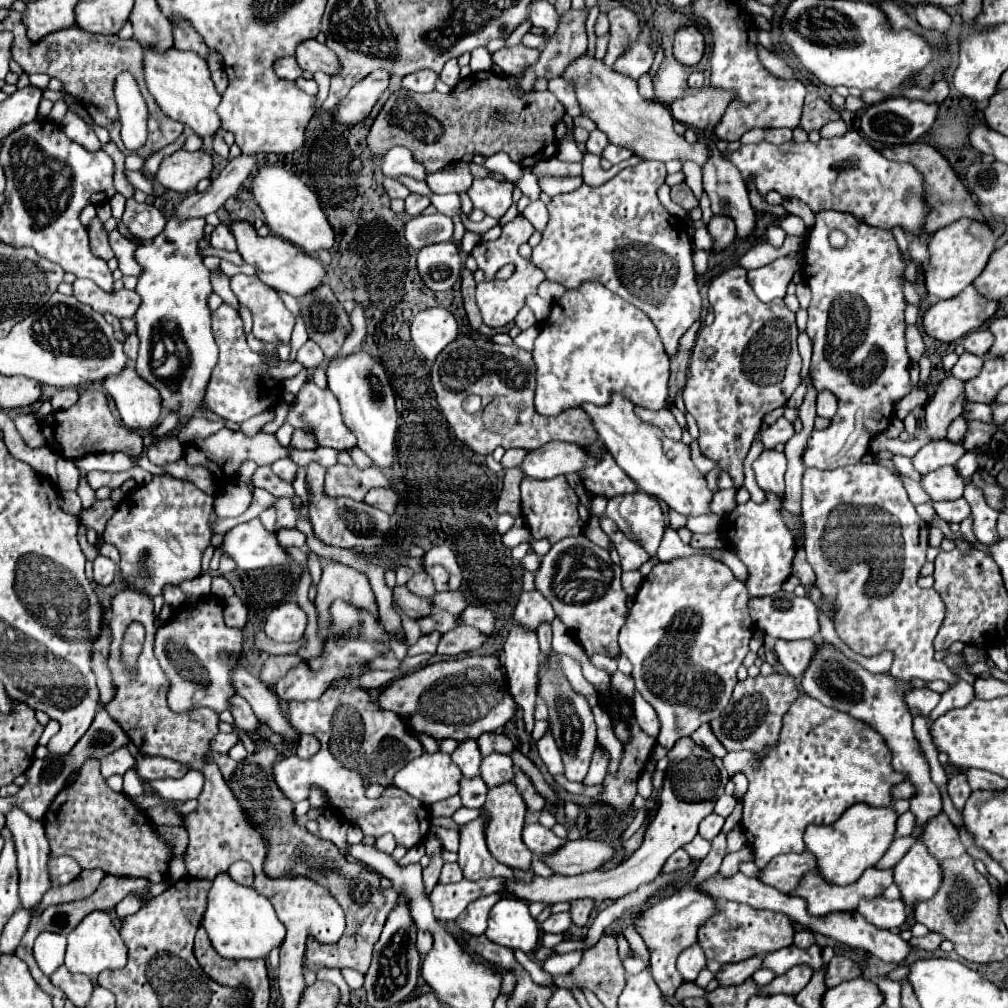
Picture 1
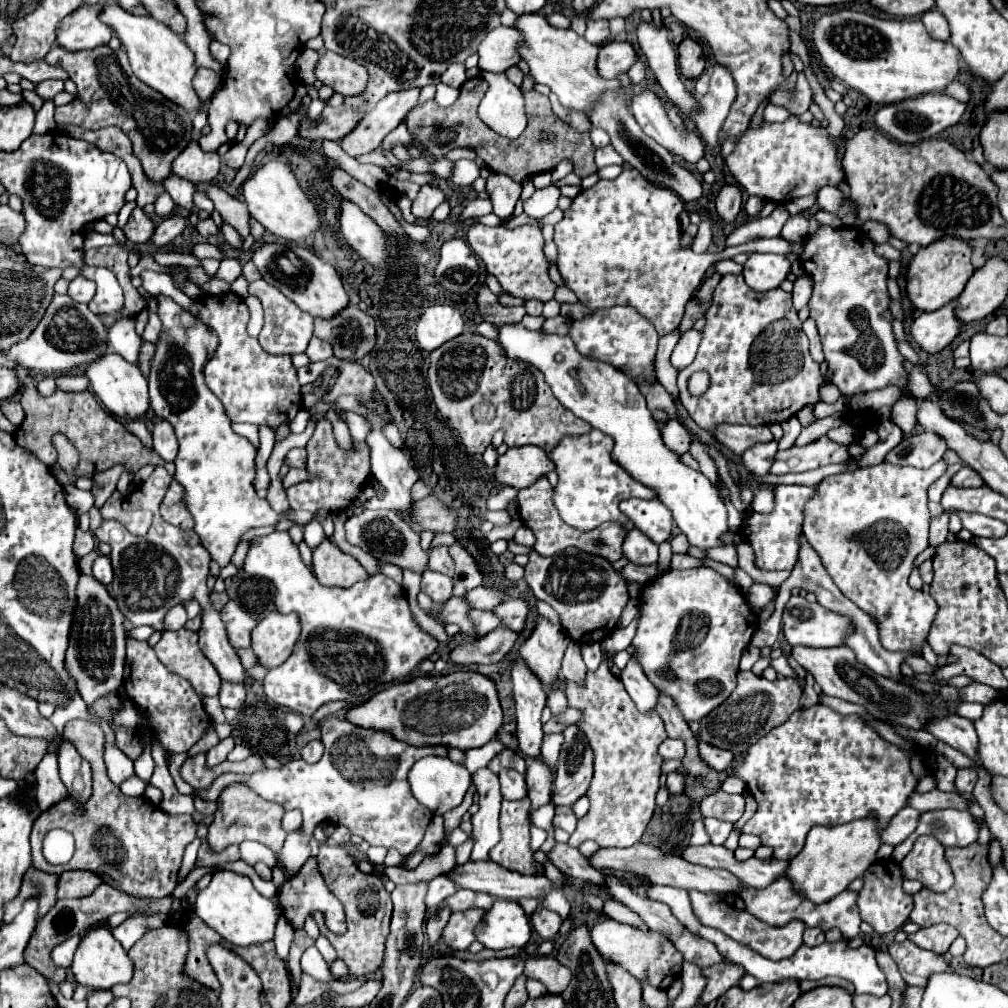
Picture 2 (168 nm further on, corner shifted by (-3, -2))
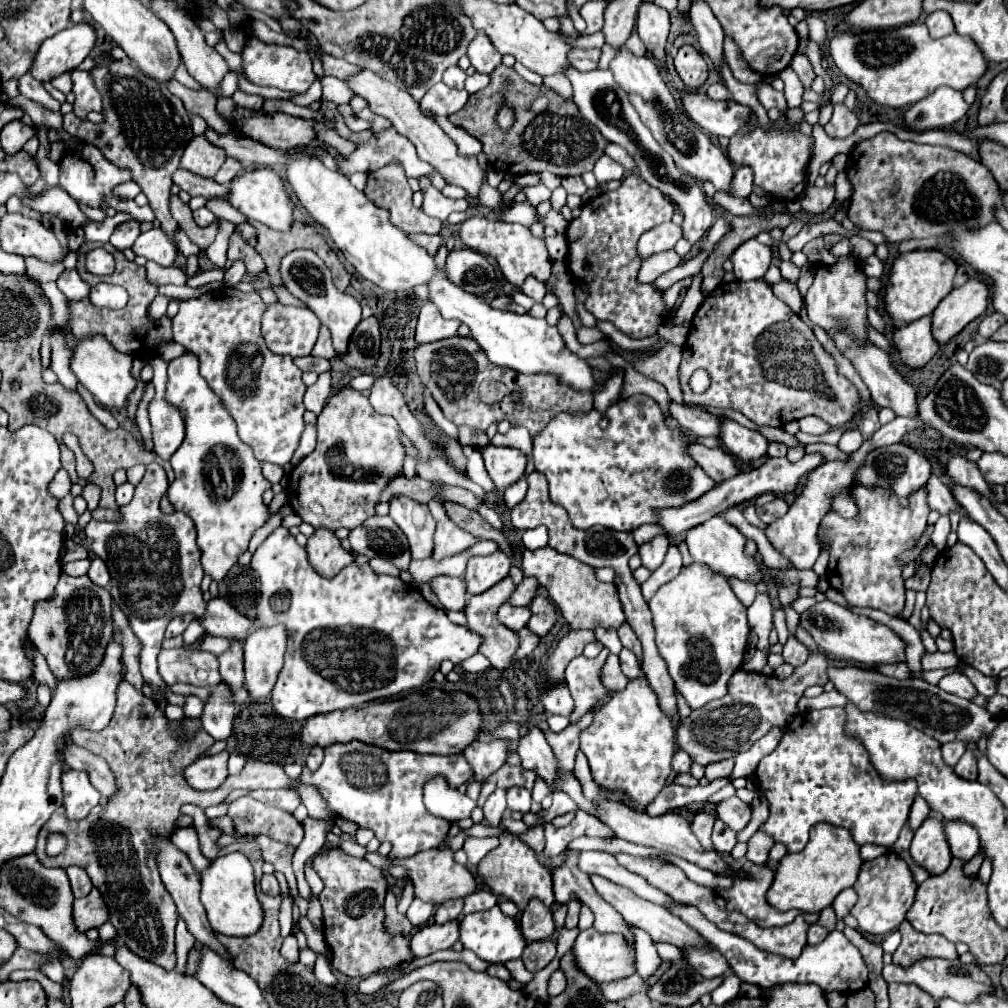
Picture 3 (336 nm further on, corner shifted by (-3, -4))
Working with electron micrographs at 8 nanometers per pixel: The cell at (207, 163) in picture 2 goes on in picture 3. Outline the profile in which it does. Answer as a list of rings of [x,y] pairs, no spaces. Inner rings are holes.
[[[195,136],[183,152],[181,168],[195,172],[199,176],[205,176],[205,178],[213,178],[223,166],[225,158],[227,158],[225,150],[213,146],[203,136]]]

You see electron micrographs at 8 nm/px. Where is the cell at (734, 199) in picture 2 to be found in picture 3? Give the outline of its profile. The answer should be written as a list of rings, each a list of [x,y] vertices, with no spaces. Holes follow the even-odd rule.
[[[745,166],[737,168],[735,178],[733,178],[733,188],[735,188],[735,192],[731,192],[731,194],[737,196],[737,198],[747,198],[751,194],[751,190],[753,190],[753,172],[751,172],[751,168],[745,168]]]

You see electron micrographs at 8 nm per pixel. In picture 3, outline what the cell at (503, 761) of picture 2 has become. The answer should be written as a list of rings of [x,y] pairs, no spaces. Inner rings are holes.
[[[505,764],[503,768],[499,768],[499,772],[493,772],[491,776],[487,776],[487,778],[483,780],[483,788],[481,788],[477,806],[481,808],[483,802],[485,802],[485,798],[487,798],[493,790],[497,790],[497,788],[513,788],[513,786],[519,786],[519,788],[531,790],[535,778],[537,778],[537,776],[535,776],[533,772],[527,772],[523,766]]]

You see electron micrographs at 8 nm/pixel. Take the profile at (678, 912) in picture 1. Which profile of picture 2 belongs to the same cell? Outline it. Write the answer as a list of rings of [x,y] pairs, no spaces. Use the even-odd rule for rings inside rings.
[[[603,918],[599,924],[595,924],[591,928],[591,938],[593,938],[595,948],[601,952],[601,956],[605,960],[619,962],[625,970],[629,970],[639,980],[647,972],[651,986],[655,986],[659,990],[667,990],[681,976],[683,956],[679,954],[675,944],[669,942],[669,938],[661,932],[641,930],[641,928],[631,926],[631,924],[621,924],[613,918]]]

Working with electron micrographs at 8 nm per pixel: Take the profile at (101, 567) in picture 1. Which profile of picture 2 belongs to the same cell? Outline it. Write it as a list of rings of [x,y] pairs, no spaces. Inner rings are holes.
[[[99,556],[93,564],[93,576],[101,582],[101,584],[111,584],[113,580],[113,568],[111,568],[111,560],[107,556]]]

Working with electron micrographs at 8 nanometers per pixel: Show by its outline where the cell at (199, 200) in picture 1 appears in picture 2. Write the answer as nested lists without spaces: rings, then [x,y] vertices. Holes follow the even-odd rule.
[[[173,214],[169,218],[165,218],[161,224],[157,224],[155,234],[153,234],[153,244],[155,246],[167,246],[175,236],[183,234],[183,230],[187,228],[187,216],[181,214]]]

